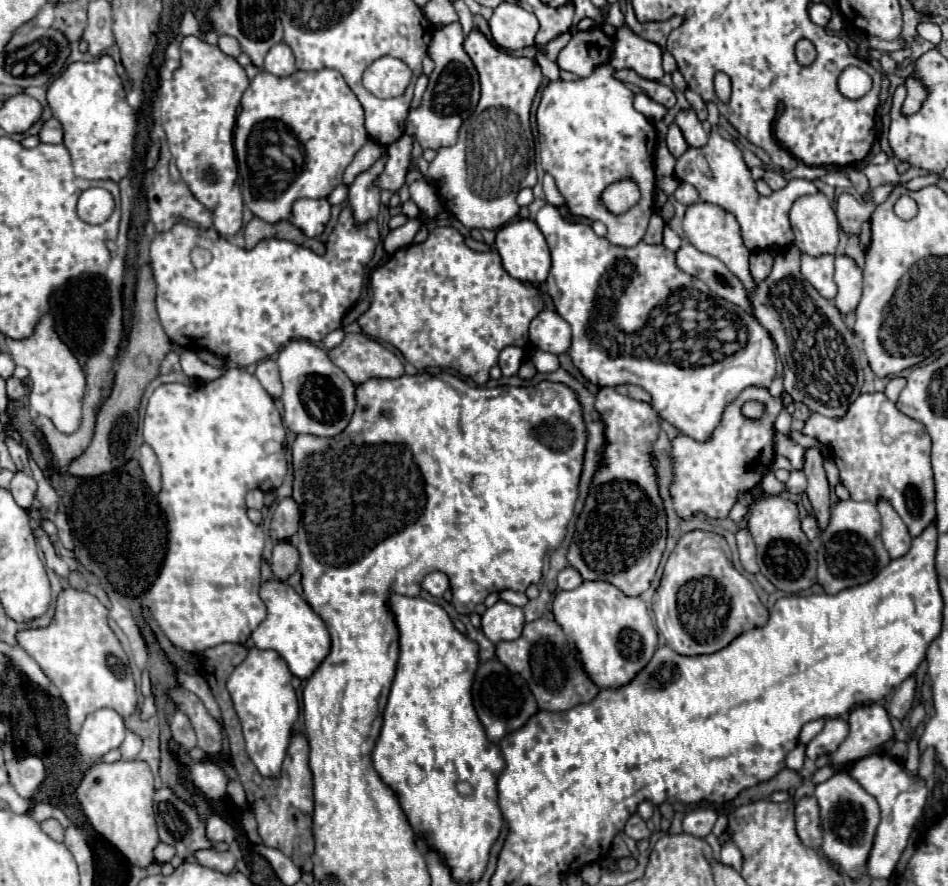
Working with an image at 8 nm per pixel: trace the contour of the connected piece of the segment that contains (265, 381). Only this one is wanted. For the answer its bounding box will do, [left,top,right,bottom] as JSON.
[255,358,283,398]

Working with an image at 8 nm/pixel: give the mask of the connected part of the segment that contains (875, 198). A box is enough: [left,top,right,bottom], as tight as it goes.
[837,184,897,234]

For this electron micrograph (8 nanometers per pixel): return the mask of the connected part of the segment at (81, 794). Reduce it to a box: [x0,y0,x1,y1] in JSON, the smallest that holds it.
[75,760,159,868]

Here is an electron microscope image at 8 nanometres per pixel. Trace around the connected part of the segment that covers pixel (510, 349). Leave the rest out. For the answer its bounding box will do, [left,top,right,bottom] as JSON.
[499,346,527,376]

